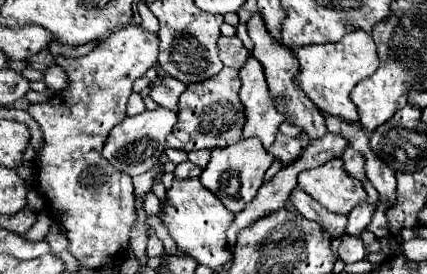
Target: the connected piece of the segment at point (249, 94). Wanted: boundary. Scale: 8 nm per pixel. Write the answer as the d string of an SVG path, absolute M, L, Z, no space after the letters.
M251 56L247 64L241 68L241 90L239 98L245 108L245 124L241 130L241 138L257 136L265 148L269 148L277 136L277 128L285 122L269 98L263 66Z

